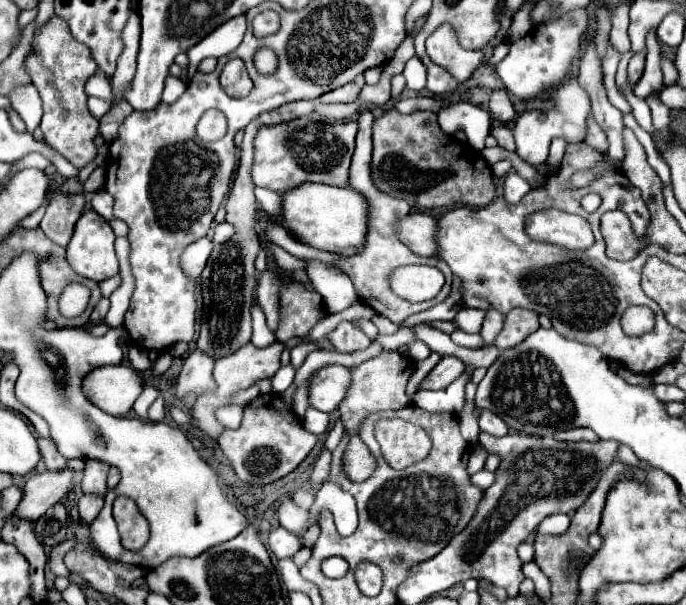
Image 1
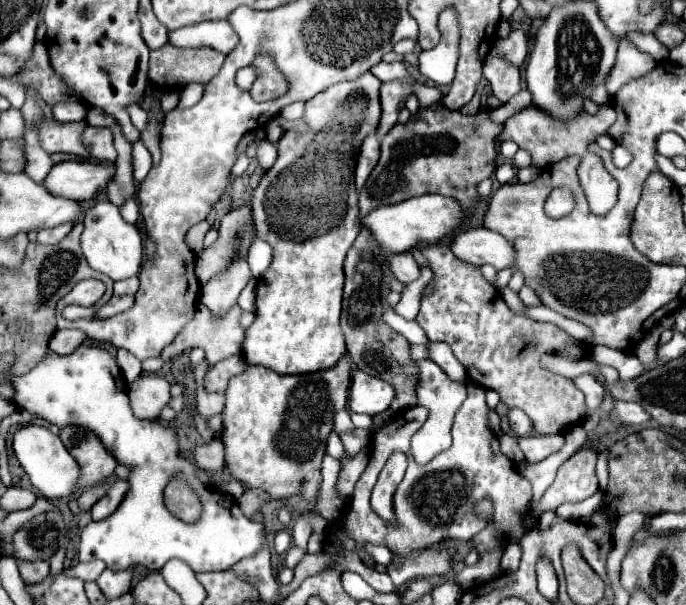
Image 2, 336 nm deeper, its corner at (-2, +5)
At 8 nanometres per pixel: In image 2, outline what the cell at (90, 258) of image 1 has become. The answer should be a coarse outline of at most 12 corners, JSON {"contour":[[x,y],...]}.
{"contour":[[100,201],[84,215],[82,253],[112,281],[138,275],[142,237]]}

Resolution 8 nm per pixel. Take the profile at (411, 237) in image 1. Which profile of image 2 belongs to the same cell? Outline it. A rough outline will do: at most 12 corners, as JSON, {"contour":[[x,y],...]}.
{"contour":[[486,227],[458,233],[452,253],[472,265],[512,267],[516,249]]}

